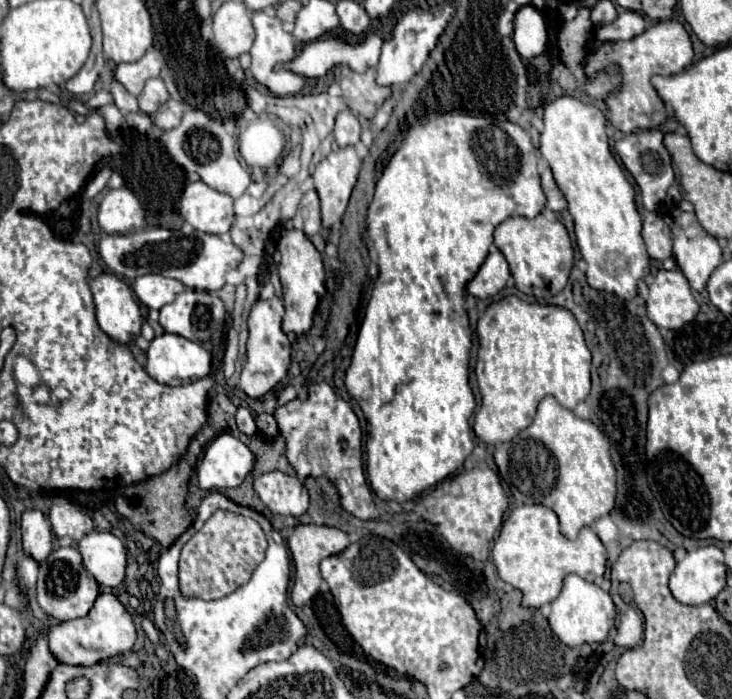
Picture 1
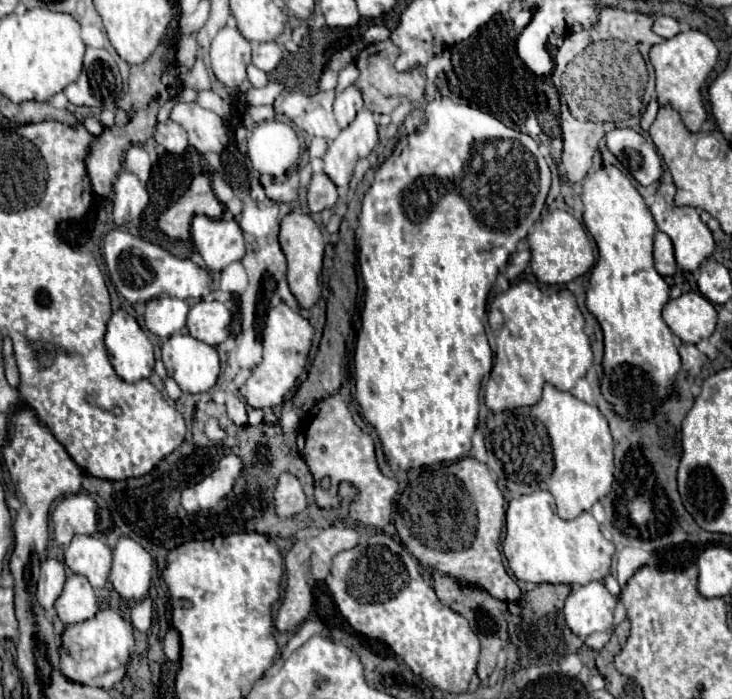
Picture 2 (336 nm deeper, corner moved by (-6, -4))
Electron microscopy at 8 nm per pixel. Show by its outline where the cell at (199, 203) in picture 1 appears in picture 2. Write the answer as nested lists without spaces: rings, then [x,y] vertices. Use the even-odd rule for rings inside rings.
[[[195,215],[191,223],[191,239],[195,249],[205,259],[209,271],[221,271],[245,255],[243,231],[235,219],[211,219],[207,215]]]

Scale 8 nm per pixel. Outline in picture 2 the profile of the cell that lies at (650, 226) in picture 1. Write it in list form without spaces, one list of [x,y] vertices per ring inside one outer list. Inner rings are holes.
[[[657,231],[655,233],[655,269],[659,275],[663,277],[671,277],[677,269],[675,265],[675,255],[673,255],[673,243],[669,239],[667,233],[663,231]]]

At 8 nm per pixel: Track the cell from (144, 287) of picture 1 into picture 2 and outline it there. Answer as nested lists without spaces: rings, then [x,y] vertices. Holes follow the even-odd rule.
[[[157,297],[147,303],[145,325],[151,333],[159,337],[169,337],[175,331],[183,329],[189,305],[177,297]]]

